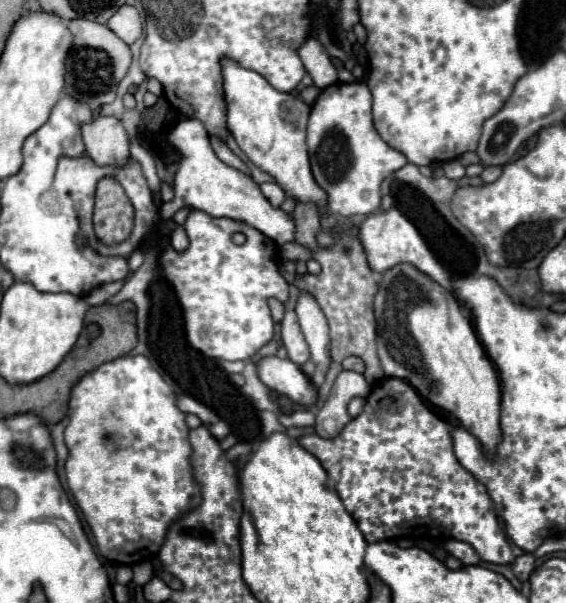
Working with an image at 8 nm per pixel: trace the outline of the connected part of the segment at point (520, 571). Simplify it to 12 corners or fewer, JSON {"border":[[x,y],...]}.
{"border":[[522,554],[512,564],[520,582],[526,582],[536,568],[534,554]]}

